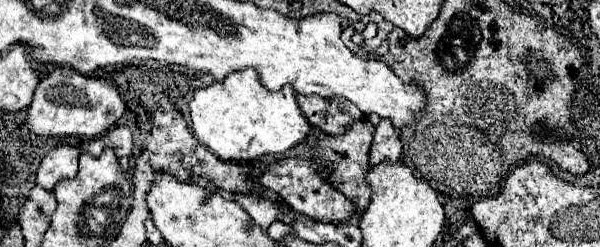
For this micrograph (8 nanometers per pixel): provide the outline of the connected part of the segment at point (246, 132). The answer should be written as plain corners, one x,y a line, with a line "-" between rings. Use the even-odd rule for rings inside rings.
256,69
236,71
224,81
214,81
212,85
198,89
194,99
190,101
190,119
192,131
196,133
198,141
222,161
254,161
268,153
286,153
288,149
304,143
308,139
308,133
312,131
310,121
296,101
296,89
292,85
286,85
280,91
268,91
260,83

